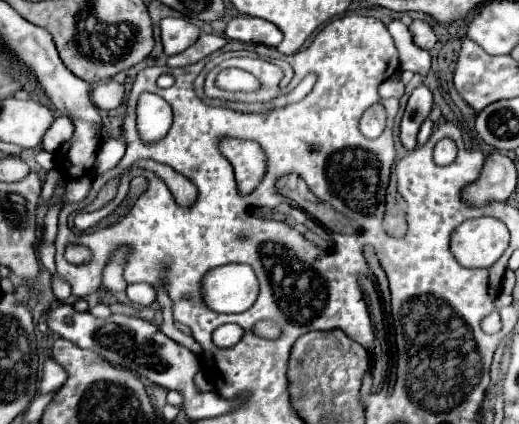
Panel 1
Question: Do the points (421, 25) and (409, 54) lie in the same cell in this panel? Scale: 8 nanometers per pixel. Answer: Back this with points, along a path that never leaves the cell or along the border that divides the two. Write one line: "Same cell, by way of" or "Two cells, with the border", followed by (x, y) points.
Two cells, with the border (409, 26), (414, 42), (420, 48), (424, 48), (424, 50), (429, 51)

